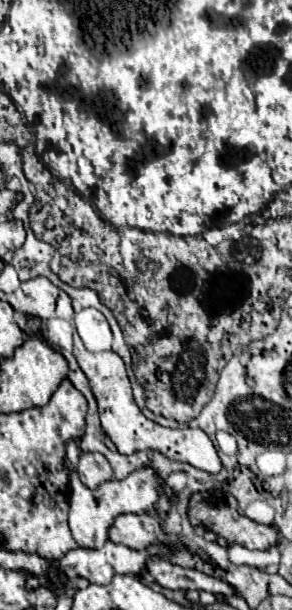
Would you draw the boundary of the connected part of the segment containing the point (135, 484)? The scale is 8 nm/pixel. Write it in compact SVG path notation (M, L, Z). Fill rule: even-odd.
M67 464L69 470L69 528L77 544L83 548L101 548L109 540L109 530L117 516L121 514L151 514L161 510L161 498L165 498L169 486L155 472L153 466L141 466L133 470L123 480L107 480L95 490L89 490L77 476L77 472Z

